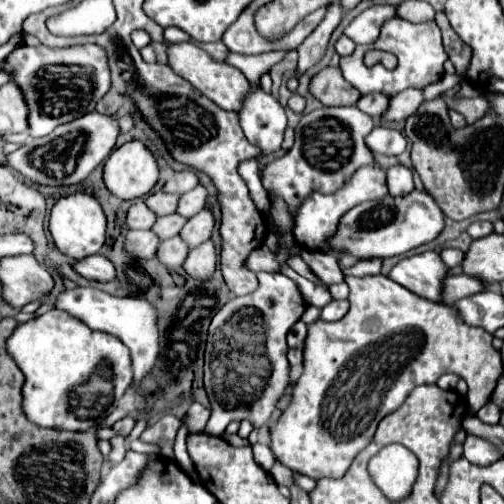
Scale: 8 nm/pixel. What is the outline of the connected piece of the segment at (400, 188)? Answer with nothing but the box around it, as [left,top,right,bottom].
[387,164,413,196]

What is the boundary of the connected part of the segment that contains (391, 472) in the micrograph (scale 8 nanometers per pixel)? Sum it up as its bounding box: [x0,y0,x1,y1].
[368,444,417,502]

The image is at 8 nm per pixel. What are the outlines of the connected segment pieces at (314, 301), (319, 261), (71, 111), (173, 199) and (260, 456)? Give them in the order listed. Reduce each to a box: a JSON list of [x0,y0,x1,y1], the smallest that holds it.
[[280,264,333,308],[303,250,343,286],[5,44,111,138],[147,192,179,216],[253,444,275,472]]

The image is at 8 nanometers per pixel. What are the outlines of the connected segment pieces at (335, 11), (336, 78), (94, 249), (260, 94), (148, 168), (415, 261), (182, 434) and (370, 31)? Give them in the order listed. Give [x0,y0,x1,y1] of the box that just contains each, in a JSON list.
[[297,2,343,74],[309,68,361,106],[49,192,107,260],[237,86,287,154],[103,140,159,200],[389,252,449,304],[173,417,200,482],[345,6,395,44]]

